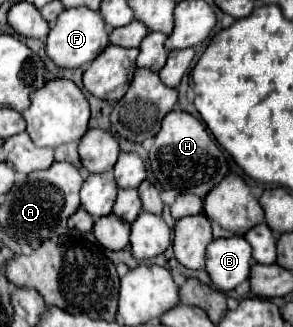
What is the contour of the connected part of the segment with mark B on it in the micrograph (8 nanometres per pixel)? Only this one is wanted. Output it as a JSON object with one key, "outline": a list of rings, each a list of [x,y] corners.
{"outline":[[[220,238],[212,240],[206,250],[206,272],[212,284],[228,292],[244,282],[250,274],[252,264],[252,248],[240,238]]]}

